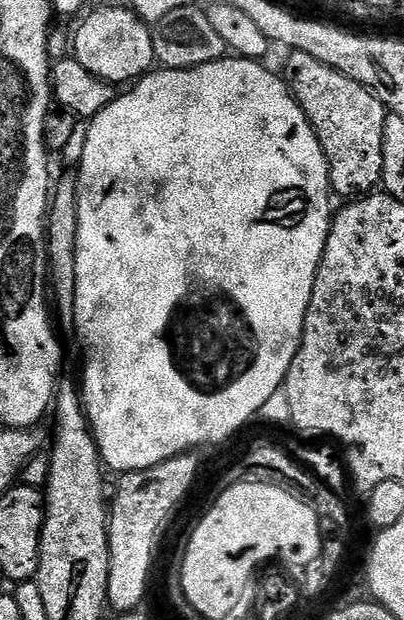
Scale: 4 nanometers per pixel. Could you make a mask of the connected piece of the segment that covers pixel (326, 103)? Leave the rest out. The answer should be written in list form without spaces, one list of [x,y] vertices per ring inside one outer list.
[[[292,50],[283,62],[281,77],[291,89],[301,112],[309,120],[329,168],[336,195],[363,196],[380,185],[383,176],[383,137],[388,109],[383,101],[357,80],[313,60],[309,52]]]

